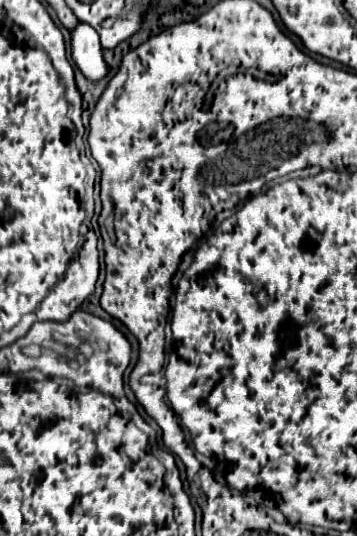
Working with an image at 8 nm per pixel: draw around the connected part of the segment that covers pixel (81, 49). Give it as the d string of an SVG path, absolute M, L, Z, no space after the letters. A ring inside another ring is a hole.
M80 23L72 31L72 57L88 81L96 83L108 75L108 65L104 61L100 37L86 23Z

